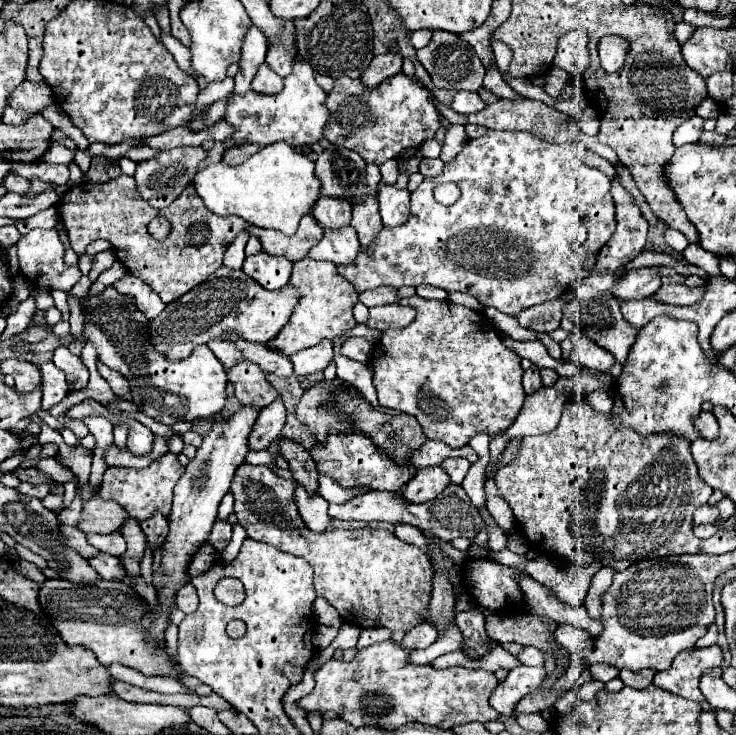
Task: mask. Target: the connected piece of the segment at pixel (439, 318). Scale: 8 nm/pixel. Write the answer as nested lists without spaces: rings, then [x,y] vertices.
[[[415,294],[411,298],[401,298],[399,304],[413,306],[417,316],[407,328],[385,330],[373,350],[371,366],[379,404],[415,416],[429,440],[441,440],[451,448],[469,444],[471,436],[477,432],[485,430],[493,438],[509,428],[525,402],[525,392],[521,388],[521,358],[505,346],[503,334],[483,312],[451,304],[449,300],[425,300]]]

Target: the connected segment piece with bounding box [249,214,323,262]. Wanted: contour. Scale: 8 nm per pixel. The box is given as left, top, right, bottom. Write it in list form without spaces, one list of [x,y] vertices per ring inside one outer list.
[[[311,214],[303,216],[299,230],[293,236],[283,236],[283,234],[277,234],[275,230],[263,230],[263,228],[253,228],[253,226],[249,230],[251,234],[261,238],[265,252],[275,254],[275,256],[285,256],[291,262],[301,260],[309,252],[309,248],[319,244],[319,240],[323,238],[323,228]]]

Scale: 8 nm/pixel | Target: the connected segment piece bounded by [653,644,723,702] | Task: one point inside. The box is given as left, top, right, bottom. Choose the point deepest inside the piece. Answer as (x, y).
(682, 678)

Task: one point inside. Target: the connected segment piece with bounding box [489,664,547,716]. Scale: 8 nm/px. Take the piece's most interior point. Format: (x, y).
(524, 679)

